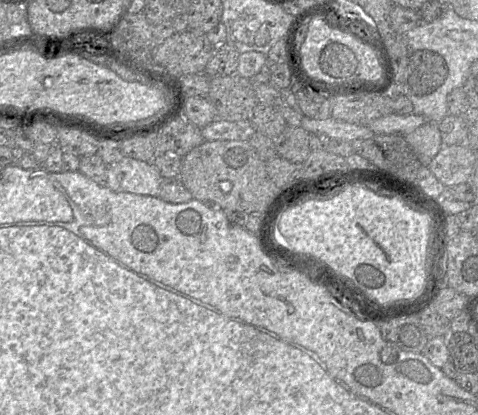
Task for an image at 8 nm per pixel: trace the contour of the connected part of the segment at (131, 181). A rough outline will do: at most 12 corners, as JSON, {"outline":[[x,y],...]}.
{"outline":[[131,157],[107,166],[115,192],[158,196],[153,162]]}

